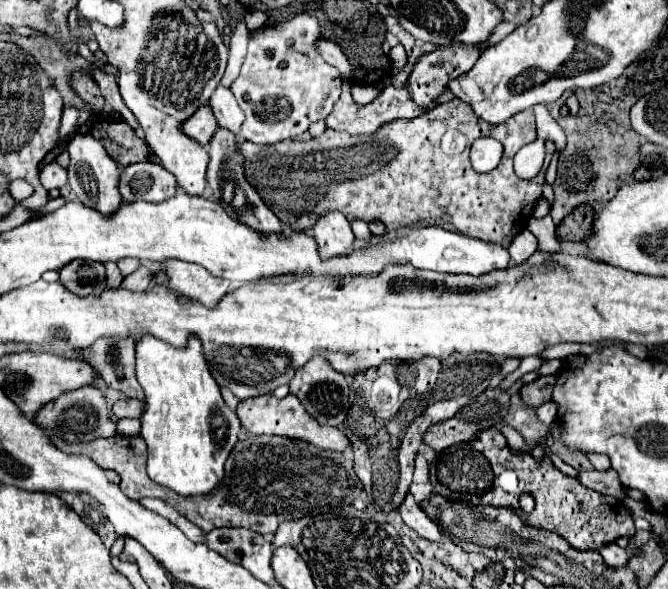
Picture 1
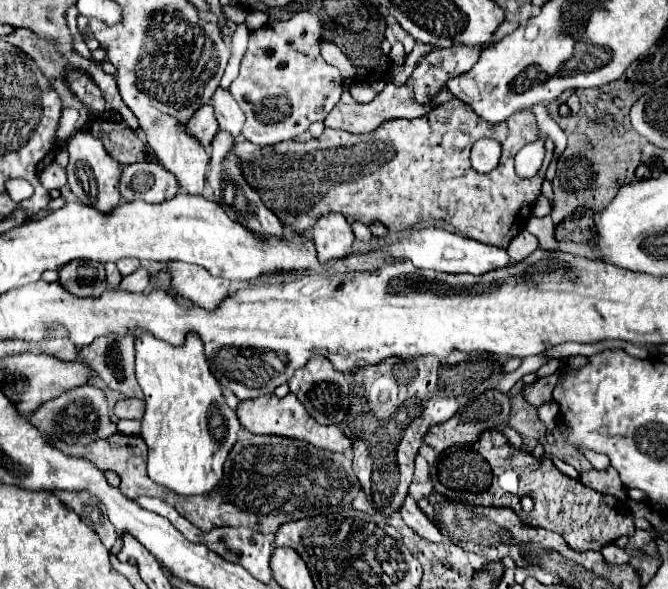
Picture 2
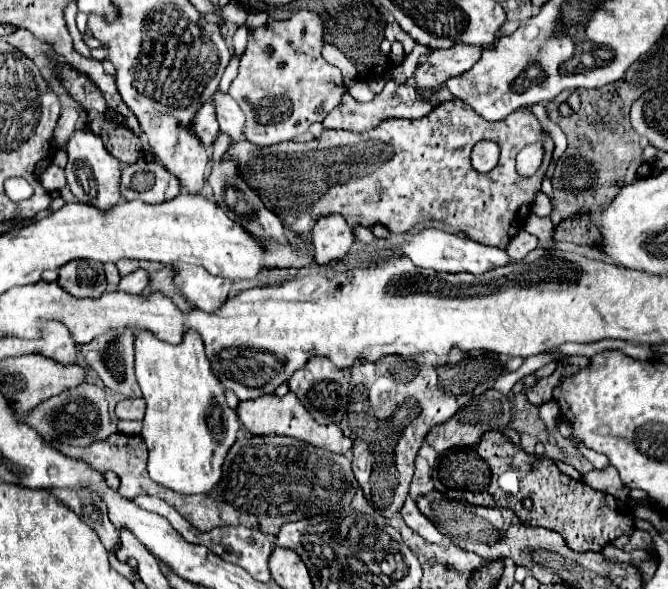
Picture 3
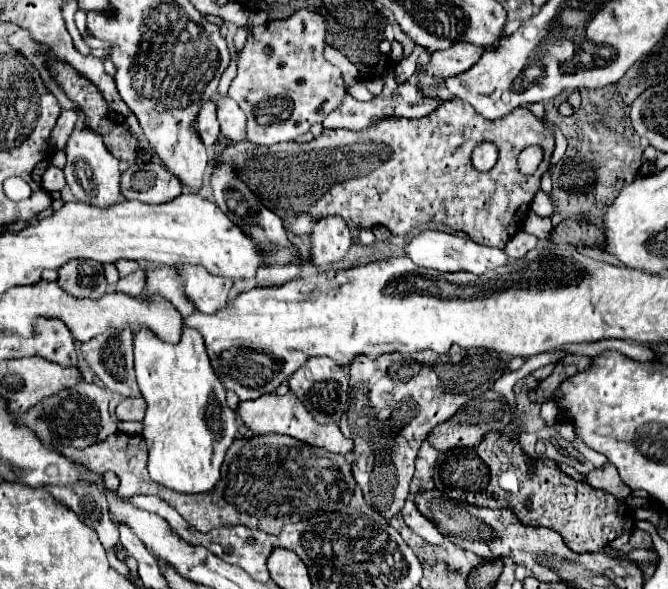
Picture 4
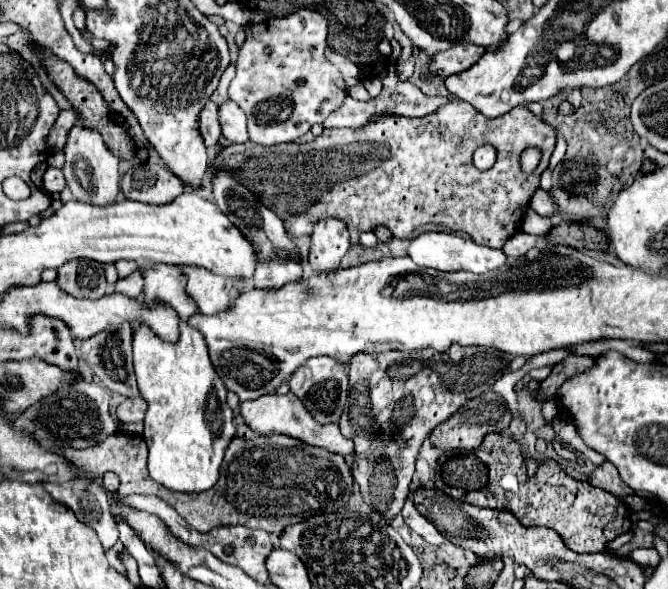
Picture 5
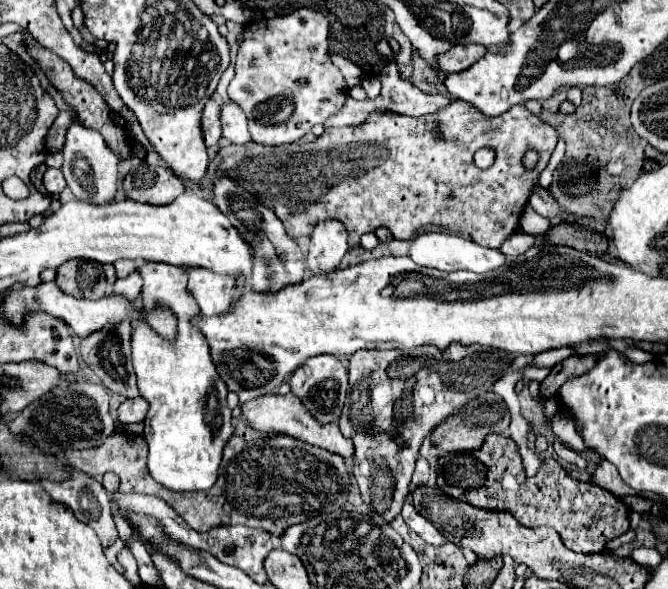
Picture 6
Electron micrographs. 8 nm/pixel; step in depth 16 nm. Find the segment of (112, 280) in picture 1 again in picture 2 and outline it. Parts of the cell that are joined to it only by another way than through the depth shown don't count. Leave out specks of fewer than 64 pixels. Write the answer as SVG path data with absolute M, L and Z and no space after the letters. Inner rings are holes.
M112 262L104 264L104 267L106 280L108 280L108 288L110 288L110 290L116 290L116 288L118 288L118 284L120 284L120 280L122 280L120 270L118 270L116 264Z

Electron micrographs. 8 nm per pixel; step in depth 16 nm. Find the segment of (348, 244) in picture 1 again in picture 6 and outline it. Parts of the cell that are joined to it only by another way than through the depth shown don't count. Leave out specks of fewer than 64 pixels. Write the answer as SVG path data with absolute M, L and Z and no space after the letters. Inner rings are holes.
M324 220L316 224L310 236L308 266L314 274L326 274L338 268L342 256L348 252L348 230L340 220Z

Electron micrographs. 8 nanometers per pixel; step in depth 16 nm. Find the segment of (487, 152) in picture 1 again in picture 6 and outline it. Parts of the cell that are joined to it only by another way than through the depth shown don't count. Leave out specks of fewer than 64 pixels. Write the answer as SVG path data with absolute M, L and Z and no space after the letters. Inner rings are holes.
M480 148L474 154L474 163L478 168L488 168L494 163L494 150L492 148Z

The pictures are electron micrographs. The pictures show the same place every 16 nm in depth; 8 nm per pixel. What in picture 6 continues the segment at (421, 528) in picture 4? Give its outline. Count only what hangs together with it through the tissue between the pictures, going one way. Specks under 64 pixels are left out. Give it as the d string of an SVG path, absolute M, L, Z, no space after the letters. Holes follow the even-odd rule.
M410 498L404 502L402 516L404 516L404 522L406 522L422 540L426 540L428 544L434 544L434 546L444 544L444 536L436 530L436 526L434 526L430 520L426 520L424 516L420 516L420 514L416 512L416 508L414 508L414 504L412 504Z

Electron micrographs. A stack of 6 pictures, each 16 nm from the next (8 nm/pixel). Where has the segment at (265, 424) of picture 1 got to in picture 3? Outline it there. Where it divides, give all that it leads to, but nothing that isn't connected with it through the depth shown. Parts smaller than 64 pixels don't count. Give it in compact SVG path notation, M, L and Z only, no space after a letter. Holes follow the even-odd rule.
M288 392L286 396L278 398L276 394L266 394L260 396L256 400L244 400L238 404L236 408L240 422L252 432L252 434L280 434L280 436L290 436L296 440L304 440L316 448L326 448L332 452L348 452L352 448L352 440L346 438L342 434L342 430L336 424L330 426L322 426L316 424L316 420L312 420L312 416L308 416L306 408L300 404L300 400L296 400L296 396L292 396L292 392Z

